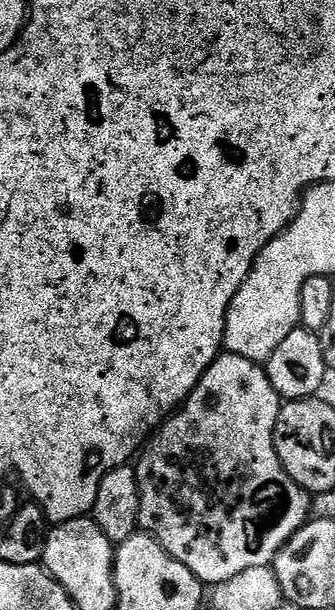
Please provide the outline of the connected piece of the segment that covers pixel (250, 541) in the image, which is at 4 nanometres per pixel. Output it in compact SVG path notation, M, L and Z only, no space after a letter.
M228 351L222 352L199 379L197 386L189 392L189 398L185 400L185 404L180 406L152 434L151 440L144 446L140 456L136 458L138 495L141 496L140 528L151 534L172 557L179 559L179 563L183 563L183 567L187 567L206 586L219 586L227 579L235 579L235 575L243 575L243 571L247 571L251 567L272 566L278 551L303 528L306 521L310 520L310 494L301 489L299 483L295 483L295 479L291 479L291 475L287 475L287 471L283 467L283 463L279 463L279 455L275 451L273 436L282 404L283 398L275 391L268 372L258 362L248 361Z

